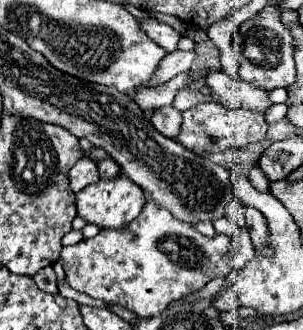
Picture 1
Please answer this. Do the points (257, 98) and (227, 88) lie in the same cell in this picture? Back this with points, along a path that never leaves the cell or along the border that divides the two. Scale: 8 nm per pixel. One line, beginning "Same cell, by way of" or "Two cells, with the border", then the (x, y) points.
Same cell, by way of (241, 94)

